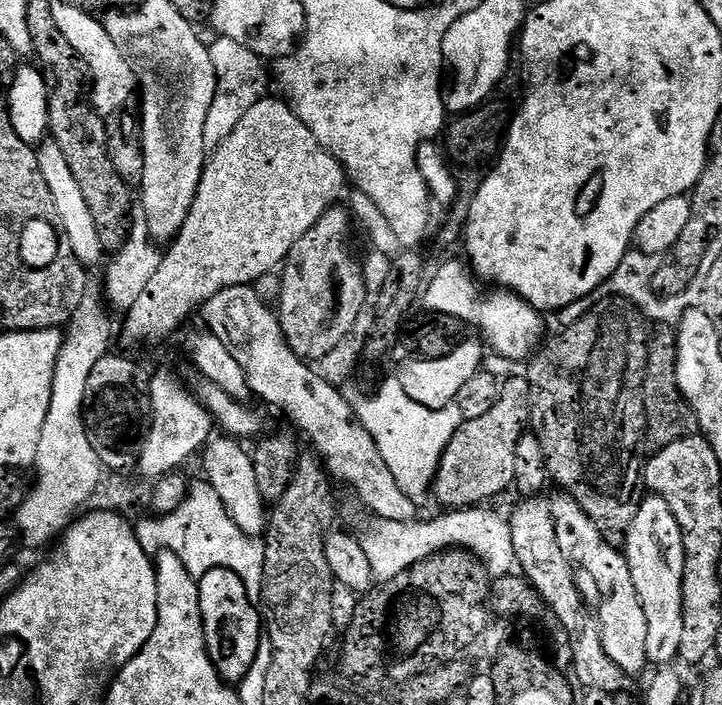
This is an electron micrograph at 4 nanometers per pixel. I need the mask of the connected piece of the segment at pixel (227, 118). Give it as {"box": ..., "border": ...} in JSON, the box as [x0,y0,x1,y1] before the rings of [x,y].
{"box":[203,37,268,150],"border":[[[217,37],[214,42],[209,45],[209,52],[215,68],[216,90],[210,114],[207,115],[206,130],[203,131],[205,147],[210,150],[217,148],[233,133],[234,128],[246,116],[246,112],[267,95],[268,88],[268,78],[261,65],[261,57],[246,50],[238,42],[224,37]]]}

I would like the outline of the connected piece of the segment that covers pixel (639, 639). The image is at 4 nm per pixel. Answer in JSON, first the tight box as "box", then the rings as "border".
{"box":[551,490,649,678],"border":[[[560,490],[555,493],[556,497],[551,497],[552,517],[556,523],[556,537],[558,538],[558,546],[562,546],[562,554],[566,554],[568,561],[572,563],[572,570],[576,573],[576,584],[580,587],[580,593],[584,596],[584,603],[591,606],[596,613],[596,620],[600,623],[600,633],[602,634],[602,647],[606,649],[606,654],[610,654],[610,659],[615,665],[620,666],[625,674],[630,678],[636,678],[643,668],[649,667],[648,655],[646,654],[646,610],[642,610],[642,602],[638,598],[638,590],[634,590],[634,578],[630,578],[630,566],[628,559],[625,558],[623,551],[619,547],[616,548],[615,543],[610,542],[609,537],[605,536],[602,529],[592,521],[590,517],[582,510],[582,506],[578,506],[578,502],[574,502],[574,498],[569,496],[567,492]]]}

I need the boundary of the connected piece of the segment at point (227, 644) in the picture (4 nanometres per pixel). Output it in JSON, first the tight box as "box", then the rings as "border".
{"box":[199,568,262,682],"border":[[[215,568],[199,577],[200,609],[210,662],[226,682],[239,682],[251,670],[262,643],[262,617],[246,594],[246,586],[229,568]]]}

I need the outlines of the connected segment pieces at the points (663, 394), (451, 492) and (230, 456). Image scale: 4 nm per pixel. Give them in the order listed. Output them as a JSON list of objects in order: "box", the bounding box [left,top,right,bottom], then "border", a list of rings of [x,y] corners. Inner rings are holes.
[{"box":[644,325,700,450],"border":[[[658,325],[648,341],[648,369],[644,375],[644,417],[647,443],[652,443],[656,450],[670,446],[670,442],[678,442],[684,436],[700,432],[698,418],[678,386],[676,328],[673,325]]]},{"box":[430,379,529,510],"border":[[[505,379],[498,402],[494,402],[492,409],[482,414],[482,418],[464,420],[442,454],[430,492],[433,497],[436,495],[437,502],[444,510],[472,510],[475,504],[484,504],[487,500],[502,495],[507,488],[513,487],[515,447],[518,446],[520,436],[525,434],[529,420],[527,379],[508,381]]]},{"box":[203,434,269,538],"border":[[[216,434],[204,445],[203,456],[204,472],[208,475],[205,476],[206,483],[216,491],[218,498],[222,498],[222,506],[226,506],[234,526],[238,526],[238,530],[242,530],[253,538],[263,537],[269,513],[266,511],[262,494],[258,494],[258,482],[254,478],[254,462],[251,451],[239,439]]]}]

